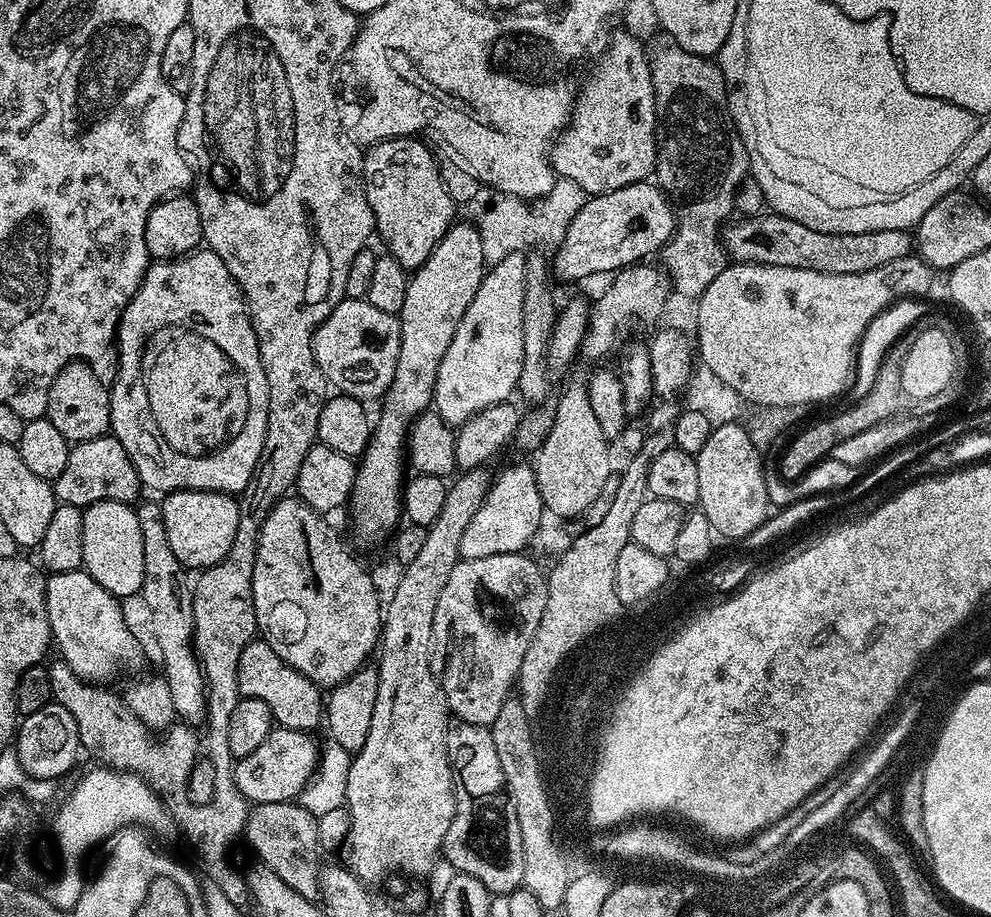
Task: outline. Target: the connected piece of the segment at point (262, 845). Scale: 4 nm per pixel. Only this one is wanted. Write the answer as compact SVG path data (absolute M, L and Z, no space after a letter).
M270 802L257 804L248 813L245 828L246 841L256 851L263 867L274 870L290 890L302 894L302 898L315 901L320 894L318 874L322 863L322 849L318 842L317 817L299 802Z

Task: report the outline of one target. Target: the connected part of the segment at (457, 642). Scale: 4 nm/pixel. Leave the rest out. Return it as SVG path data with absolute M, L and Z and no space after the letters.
M524 552L490 554L490 558L459 560L442 586L438 606L434 606L434 656L440 660L438 679L448 703L448 711L457 721L465 724L491 726L507 696L513 691L515 675L519 673L524 651L530 642L531 632L542 616L547 598L546 572L540 569Z

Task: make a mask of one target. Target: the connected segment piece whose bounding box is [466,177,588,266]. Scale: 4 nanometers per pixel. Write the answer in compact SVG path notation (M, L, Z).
M559 177L552 187L547 197L548 212L542 212L535 215L531 210L531 205L517 196L506 195L504 192L494 191L490 187L482 188L471 202L466 206L466 212L469 212L469 219L479 232L482 238L483 258L487 265L494 265L497 262L508 257L512 253L524 252L527 249L537 248L545 252L552 252L559 248L560 244L565 240L566 230L569 229L570 222L573 221L574 215L578 214L578 210L582 208L587 200L587 193L582 190L582 186L578 182L570 179Z

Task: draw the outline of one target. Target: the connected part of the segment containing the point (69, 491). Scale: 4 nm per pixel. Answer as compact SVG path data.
M111 434L73 443L68 450L66 467L62 469L62 474L58 474L54 487L59 503L73 504L81 510L99 500L135 505L142 493L138 470L134 470L130 454L126 454L122 442L118 442Z

